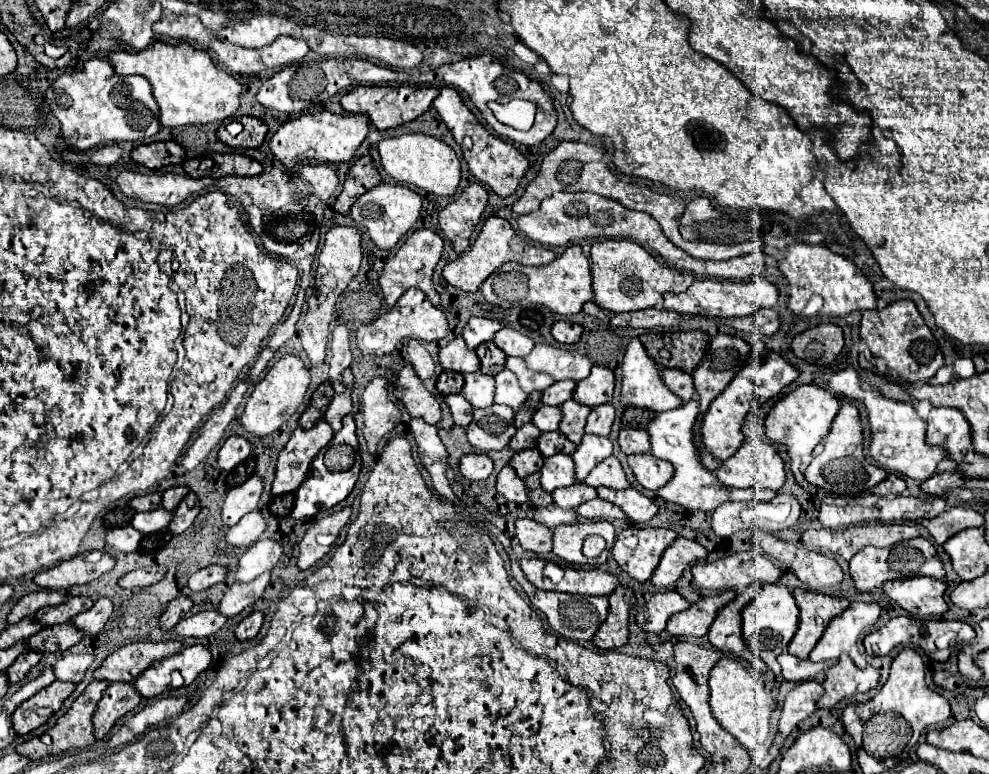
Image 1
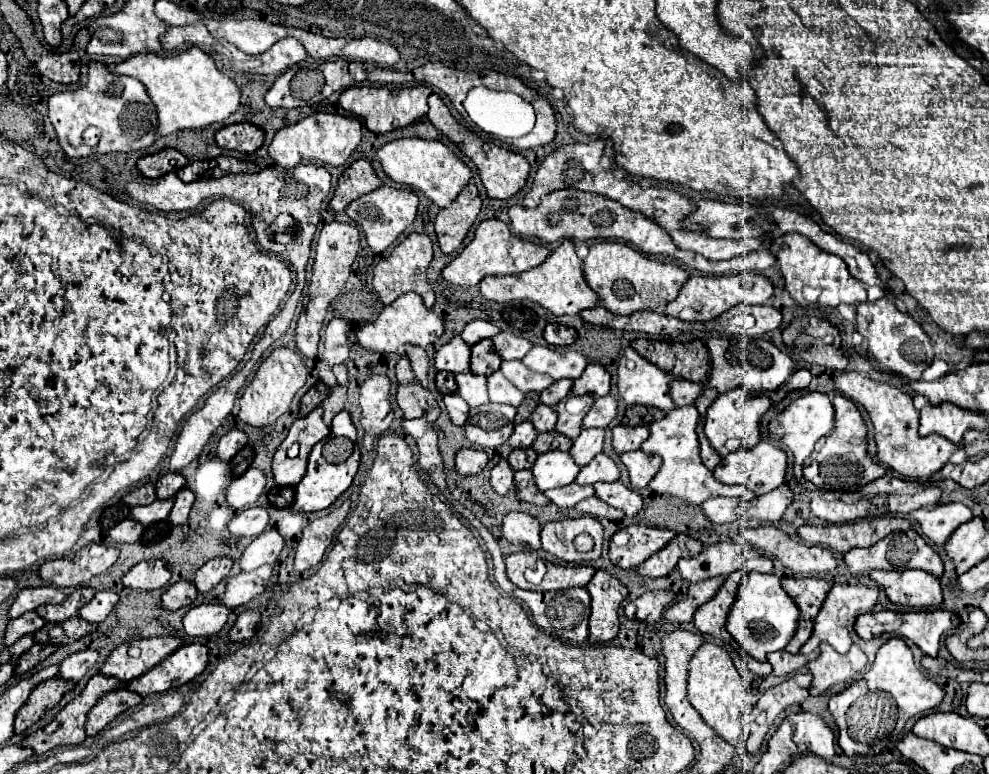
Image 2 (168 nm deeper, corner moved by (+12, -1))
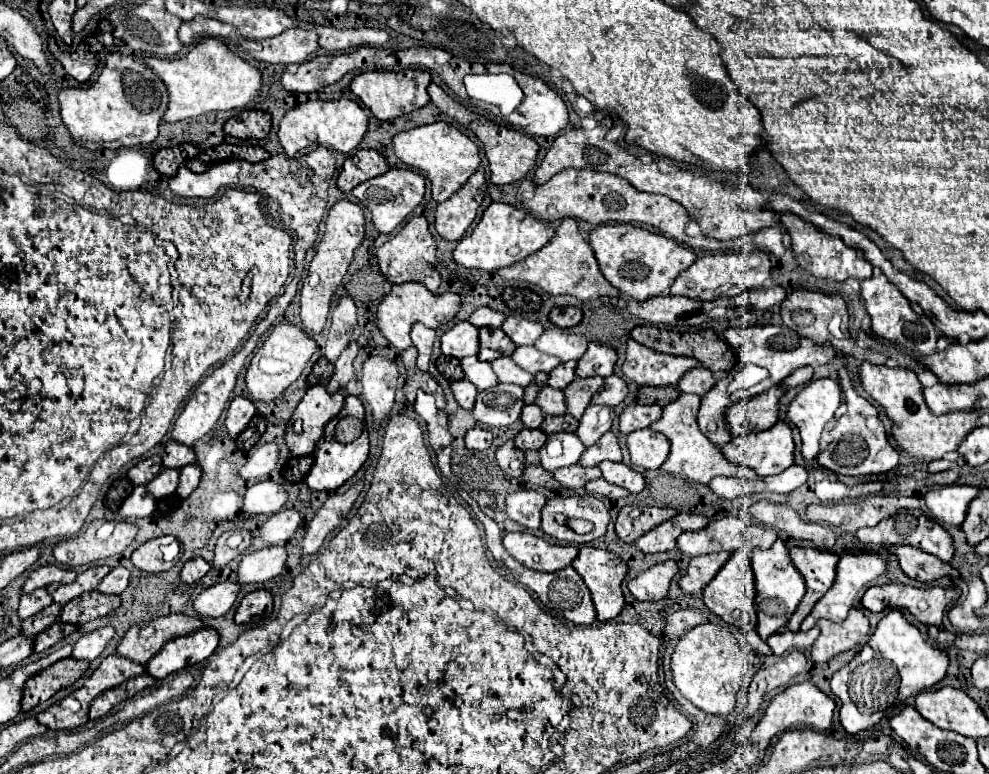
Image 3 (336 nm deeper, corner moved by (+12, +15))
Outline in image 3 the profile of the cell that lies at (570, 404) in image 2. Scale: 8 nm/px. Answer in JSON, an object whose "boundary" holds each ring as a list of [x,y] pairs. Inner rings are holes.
{"boundary":[[[594,376],[594,378],[576,378],[572,384],[568,384],[564,388],[564,396],[566,396],[566,412],[574,418],[580,418],[582,412],[588,408],[590,398],[598,392],[598,388],[602,386],[604,378]]]}

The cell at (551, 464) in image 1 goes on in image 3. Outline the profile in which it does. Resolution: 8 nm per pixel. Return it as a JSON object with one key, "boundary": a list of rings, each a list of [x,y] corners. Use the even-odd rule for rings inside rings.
{"boundary":[[[566,432],[552,434],[548,436],[546,444],[540,448],[542,468],[554,472],[564,466],[574,466],[578,464],[584,450],[586,450],[584,444],[574,434],[566,434]]]}

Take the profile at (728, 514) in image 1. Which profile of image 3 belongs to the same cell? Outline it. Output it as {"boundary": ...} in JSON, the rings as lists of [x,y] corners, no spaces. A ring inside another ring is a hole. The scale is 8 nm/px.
{"boundary":[[[714,478],[710,484],[710,490],[718,496],[718,498],[724,498],[724,500],[734,500],[742,494],[750,494],[754,492],[754,482],[748,482],[744,478]]]}

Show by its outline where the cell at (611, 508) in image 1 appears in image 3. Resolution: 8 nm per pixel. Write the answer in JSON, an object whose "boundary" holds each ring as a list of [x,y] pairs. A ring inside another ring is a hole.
{"boundary":[[[598,478],[598,480],[588,482],[588,484],[584,486],[584,490],[586,490],[588,494],[592,494],[592,496],[608,496],[608,494],[612,494],[614,486],[608,484],[604,478]]]}

